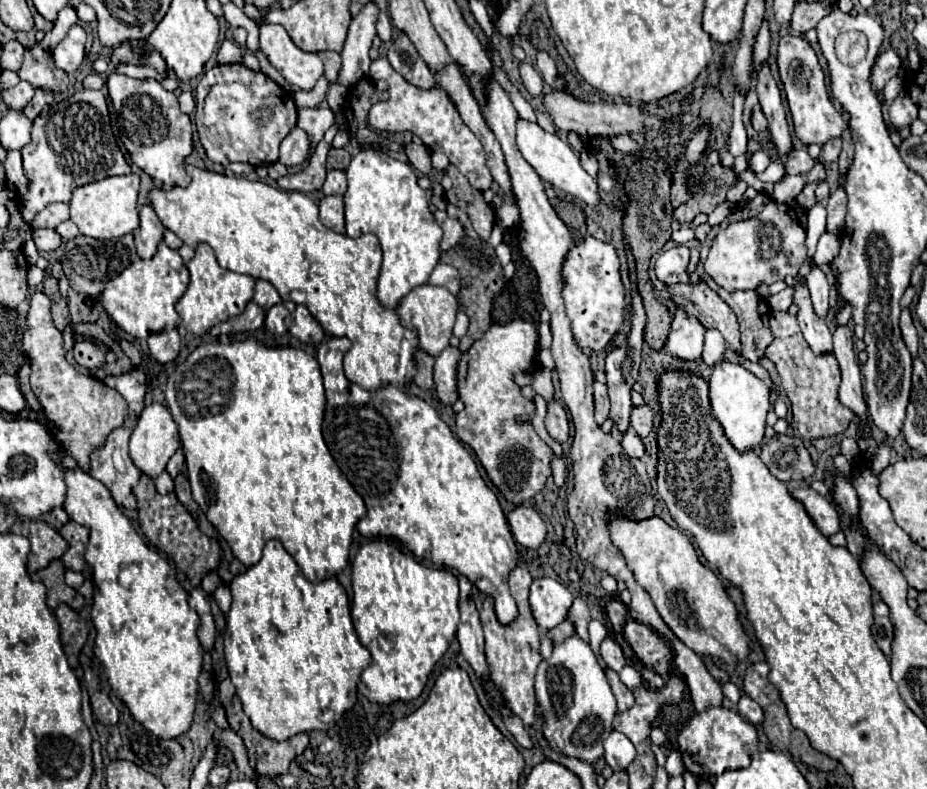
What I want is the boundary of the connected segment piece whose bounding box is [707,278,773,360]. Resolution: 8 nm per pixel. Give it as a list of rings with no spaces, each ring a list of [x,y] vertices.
[[[707,278],[709,286],[719,292],[719,296],[729,304],[729,308],[737,314],[739,326],[741,326],[741,352],[749,360],[761,360],[763,350],[767,344],[771,344],[773,334],[769,328],[769,308],[759,298],[757,292],[747,290],[747,292],[725,292],[719,288],[711,278]]]

